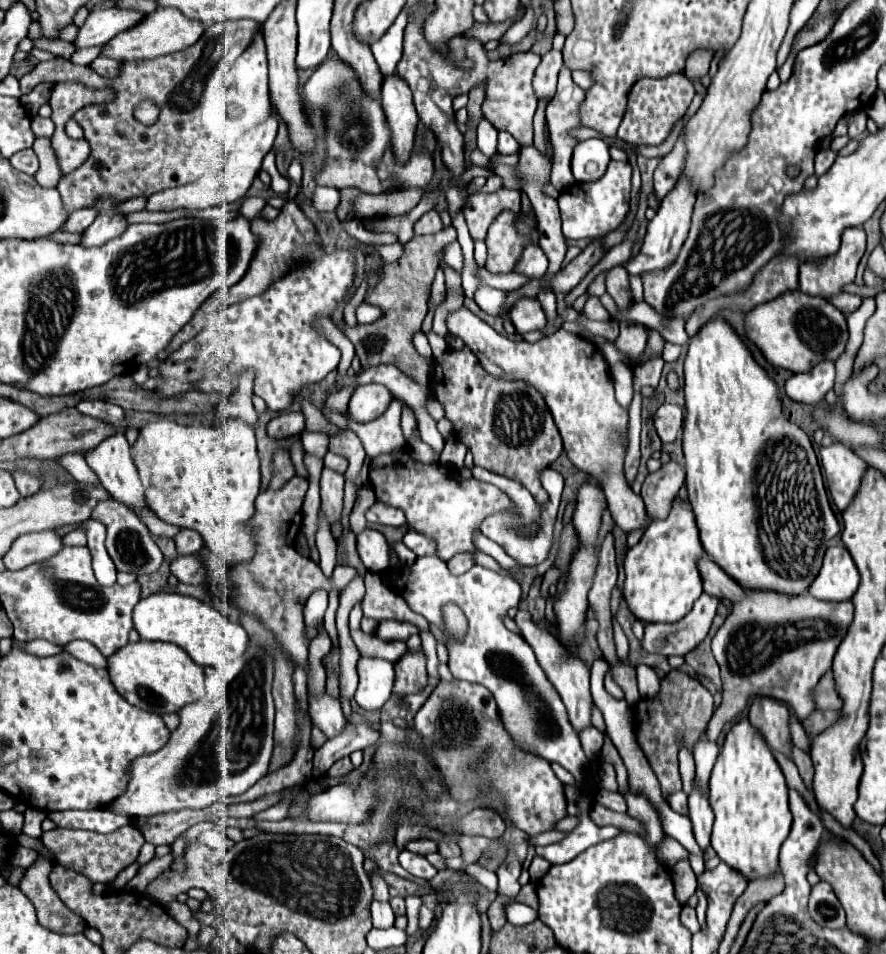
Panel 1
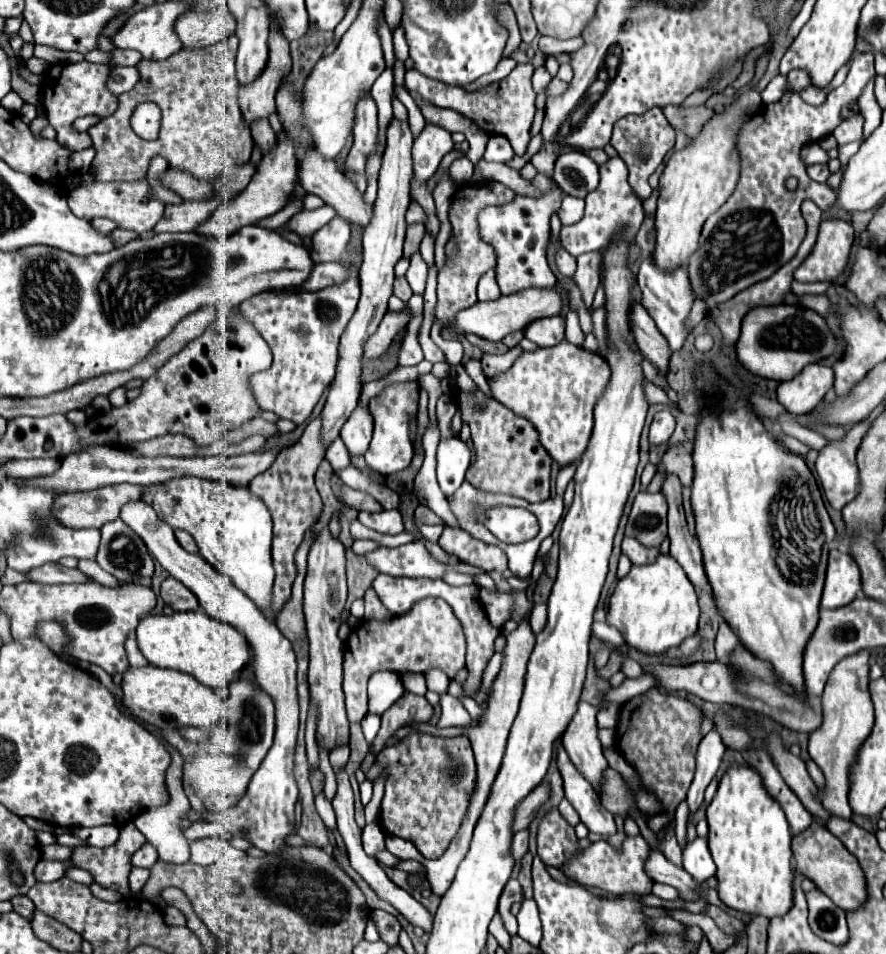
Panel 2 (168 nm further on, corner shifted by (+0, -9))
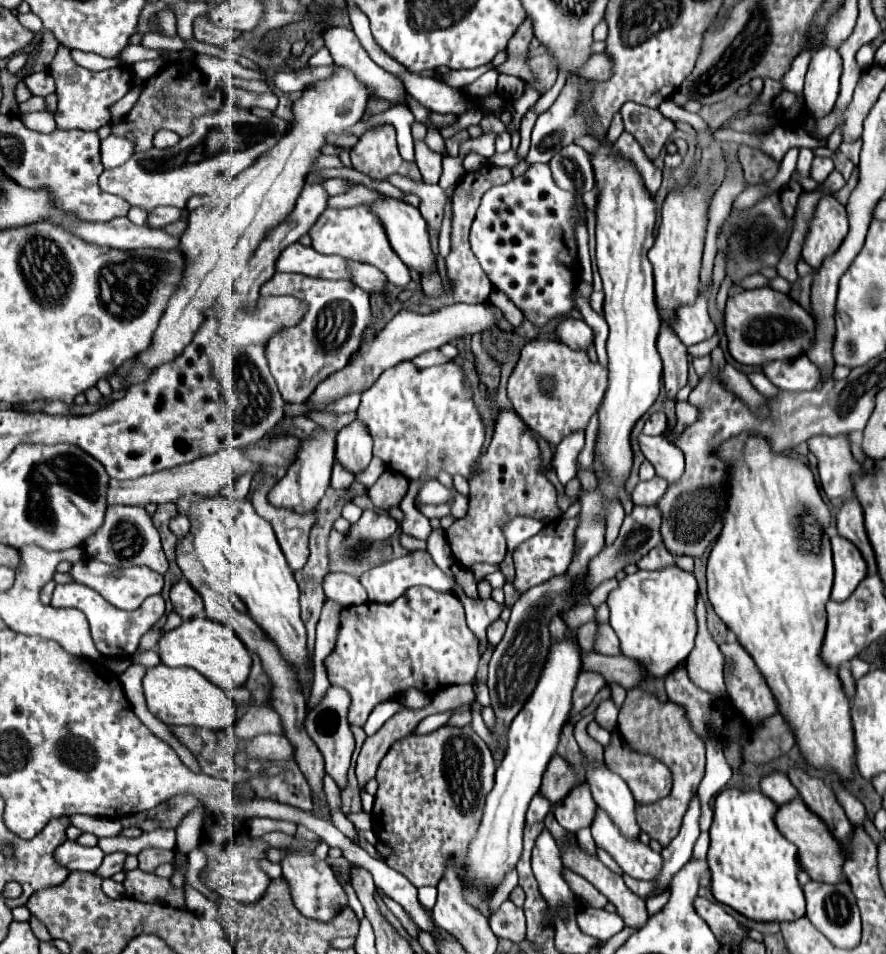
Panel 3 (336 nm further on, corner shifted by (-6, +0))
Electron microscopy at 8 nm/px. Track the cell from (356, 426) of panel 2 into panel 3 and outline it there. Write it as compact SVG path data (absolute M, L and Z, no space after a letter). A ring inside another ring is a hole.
M355 420L337 434L335 460L353 476L357 476L371 462L371 446L373 446L373 440L367 428L363 428L363 424Z

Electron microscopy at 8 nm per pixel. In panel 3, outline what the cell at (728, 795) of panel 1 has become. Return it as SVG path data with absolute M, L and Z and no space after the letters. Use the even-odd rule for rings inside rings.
M723 790L717 800L715 800L715 816L713 816L713 824L709 828L709 836L711 836L711 844L709 844L709 852L707 852L707 864L711 868L711 894L717 902L737 910L741 916L753 920L753 922L793 922L801 916L805 916L805 896L803 896L803 890L801 890L801 884L797 882L797 872L799 872L799 862L797 862L797 848L791 846L783 836L781 832L777 830L775 826L775 816L777 812L777 806L773 804L773 800L769 800L767 796L763 796L763 792L741 792L741 790Z

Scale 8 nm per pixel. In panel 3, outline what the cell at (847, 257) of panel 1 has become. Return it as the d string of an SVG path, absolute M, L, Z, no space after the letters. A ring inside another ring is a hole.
M831 194L821 196L815 206L813 218L809 220L809 230L805 234L801 252L803 260L817 270L823 258L835 252L835 248L839 248L847 232L849 232L849 220L845 206L839 204Z

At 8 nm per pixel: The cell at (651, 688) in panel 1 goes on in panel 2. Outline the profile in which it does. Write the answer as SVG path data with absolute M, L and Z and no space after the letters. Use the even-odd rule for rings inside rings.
M625 657L625 663L623 663L621 669L623 669L623 673L625 673L627 677L631 677L631 679L637 679L637 677L645 675L643 669L641 669L641 665L639 665L635 659L631 659L631 657Z

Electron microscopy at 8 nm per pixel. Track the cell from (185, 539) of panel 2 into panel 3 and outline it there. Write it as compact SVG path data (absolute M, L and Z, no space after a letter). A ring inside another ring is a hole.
M177 514L177 516L173 516L173 518L169 520L169 528L173 530L173 534L175 534L177 538L183 538L183 536L187 536L187 532L191 530L191 522L189 522L189 518L187 518L185 514Z

